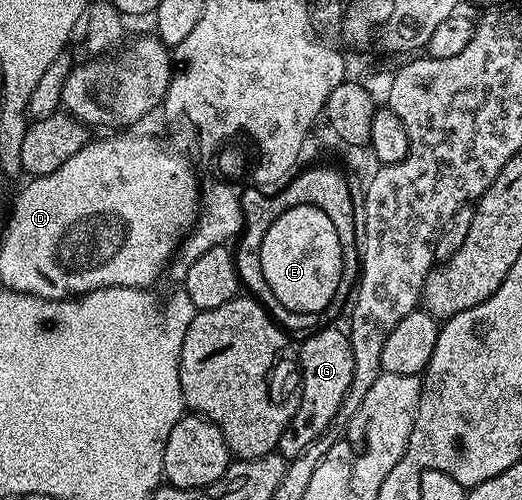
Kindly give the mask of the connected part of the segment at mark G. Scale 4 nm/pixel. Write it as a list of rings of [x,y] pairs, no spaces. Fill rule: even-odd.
[[[326,325],[313,333],[307,334],[300,343],[297,352],[300,364],[300,394],[298,411],[292,421],[280,433],[276,451],[283,459],[289,461],[308,449],[324,429],[336,417],[340,409],[340,401],[344,401],[344,393],[348,393],[348,385],[352,385],[352,345],[350,336],[345,330],[337,331],[334,325]],[[307,338],[307,339],[306,339]]]

